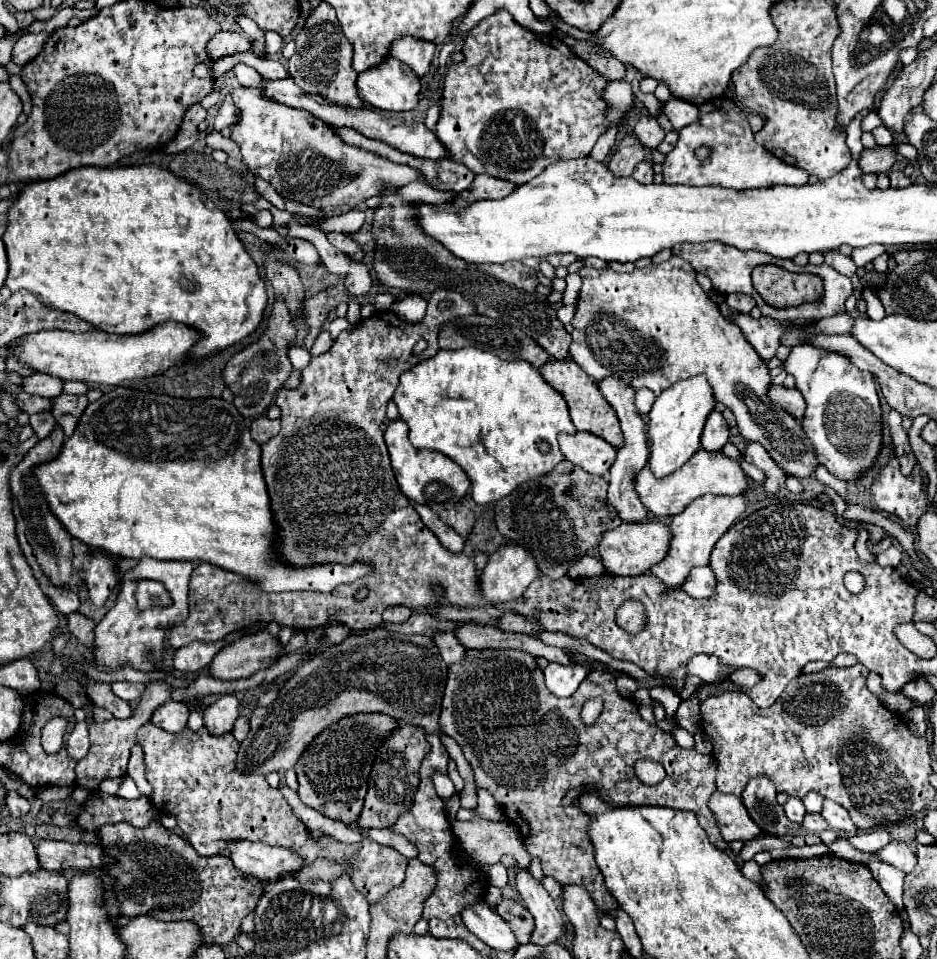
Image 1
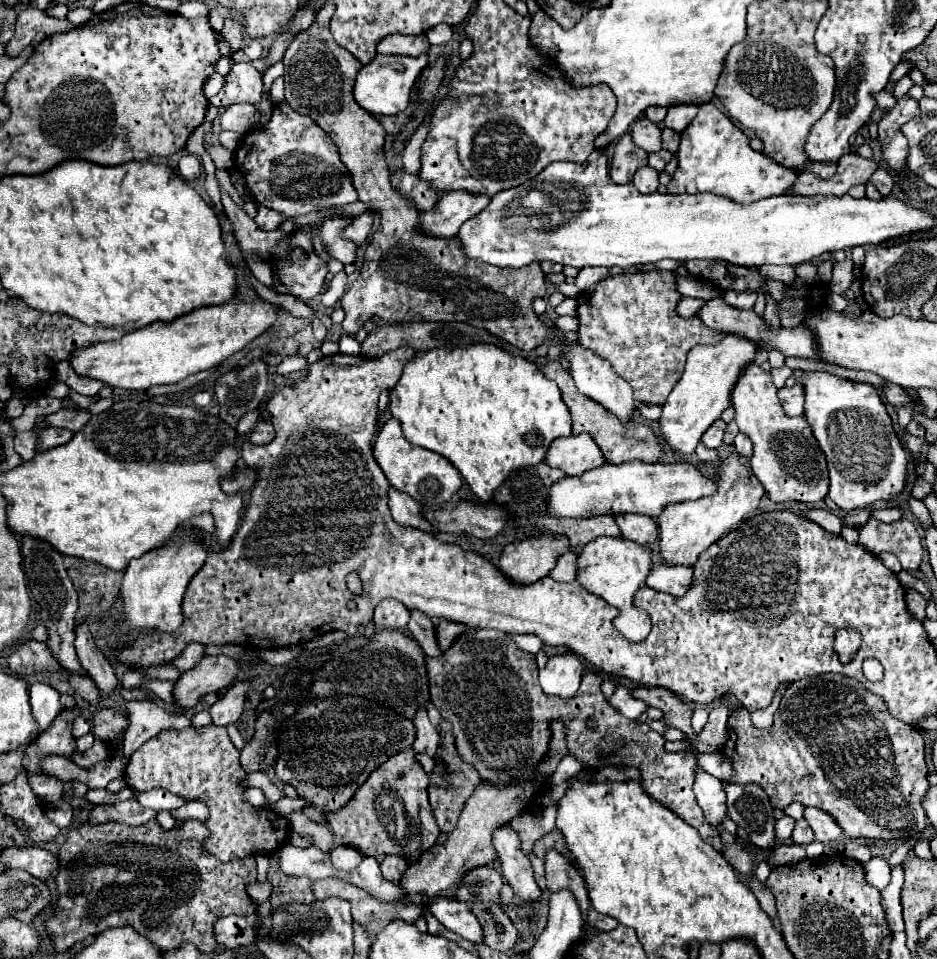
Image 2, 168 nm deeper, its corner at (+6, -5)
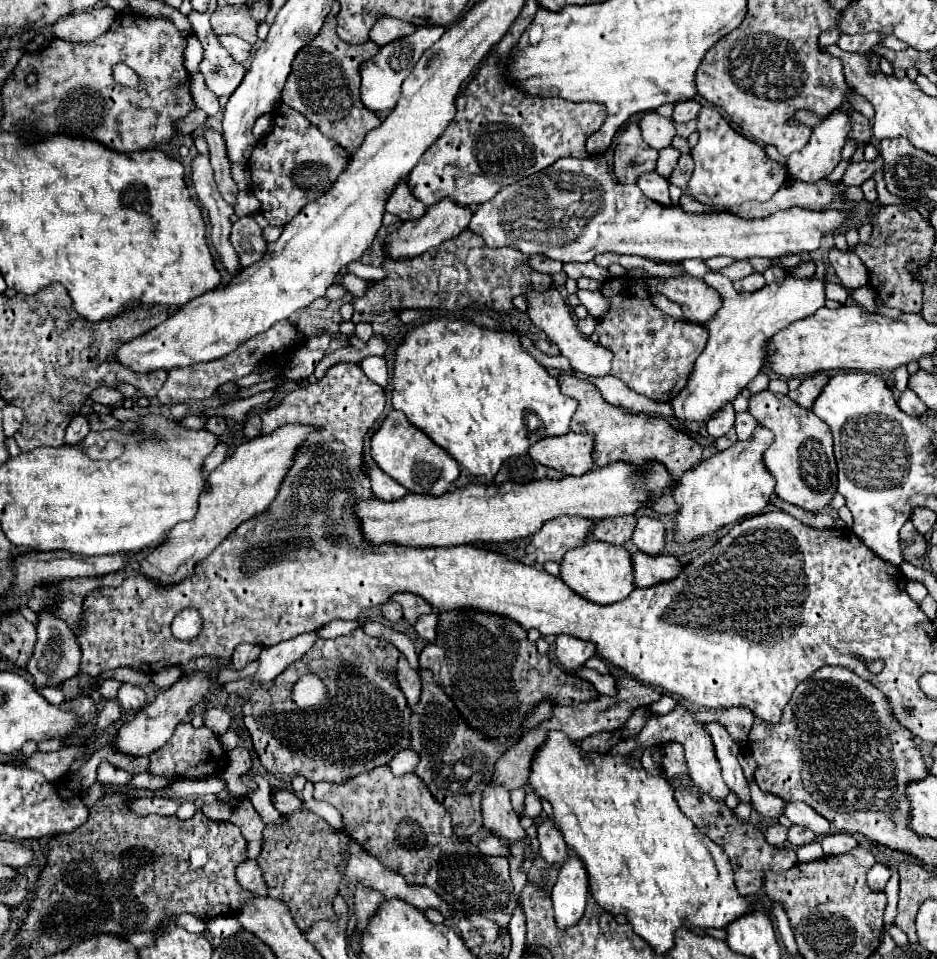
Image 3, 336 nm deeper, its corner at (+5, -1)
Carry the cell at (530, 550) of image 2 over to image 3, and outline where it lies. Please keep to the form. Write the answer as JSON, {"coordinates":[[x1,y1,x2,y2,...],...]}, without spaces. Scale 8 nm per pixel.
{"coordinates":[[559,516,559,518,553,518,549,522,543,524,543,528,533,536,531,544,527,546,527,554,533,554,535,560,539,564,543,562,559,562,567,550,571,548,577,548,577,546,583,546,591,534,591,526,593,526,593,520,589,518,581,518,581,516]]}

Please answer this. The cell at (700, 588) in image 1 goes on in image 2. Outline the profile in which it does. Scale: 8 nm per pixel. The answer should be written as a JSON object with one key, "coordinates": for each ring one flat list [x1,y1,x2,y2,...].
{"coordinates":[[660,564,654,566,652,572,646,578,646,586,658,590,658,592,666,592,672,596,684,596,688,592,688,588,692,586,692,574,694,570,688,566,668,566,668,564]]}

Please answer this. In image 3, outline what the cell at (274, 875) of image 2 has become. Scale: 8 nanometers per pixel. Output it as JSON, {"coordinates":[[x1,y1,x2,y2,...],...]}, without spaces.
{"coordinates":[[299,808,263,830,263,850,257,858,271,898,283,900,297,926,307,932,317,920,335,920,333,898,343,880,341,836,321,816]]}

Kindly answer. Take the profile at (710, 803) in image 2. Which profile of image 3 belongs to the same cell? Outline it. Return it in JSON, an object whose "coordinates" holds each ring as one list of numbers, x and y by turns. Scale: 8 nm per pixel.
{"coordinates":[[677,704,669,714,649,718,647,724,643,726,643,730,637,736,619,742,615,746,615,750,617,750,617,754,631,754,633,750,645,750,649,746,655,746,657,740,675,740,675,742,679,742,685,748,685,758,687,758,687,766,691,770,691,780,703,792,709,792,715,800,725,800,725,796,729,794,729,788,727,788,727,784,721,778,721,766,717,764,717,756,715,756,715,748,713,748,711,736,707,732,705,724,697,722,695,716,685,706]]}

